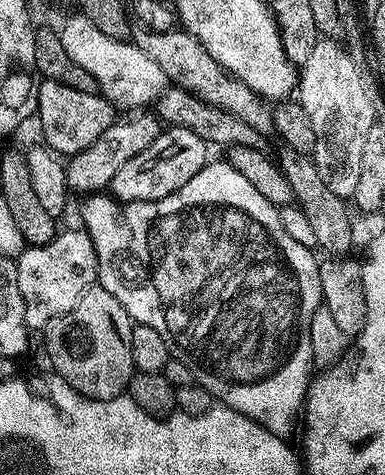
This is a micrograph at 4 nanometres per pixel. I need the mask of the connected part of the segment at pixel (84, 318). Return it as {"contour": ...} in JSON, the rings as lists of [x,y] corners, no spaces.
{"contour":[[[99,284],[91,285],[77,300],[77,306],[72,311],[58,315],[56,319],[50,319],[42,330],[44,346],[48,349],[49,360],[52,361],[51,369],[59,374],[62,380],[66,380],[66,384],[70,384],[70,388],[74,388],[82,396],[94,400],[121,397],[127,391],[134,373],[132,353],[128,347],[133,325],[126,308],[122,308],[122,304],[118,304],[118,300],[114,300],[114,296],[110,296],[110,292],[106,292]]]}

